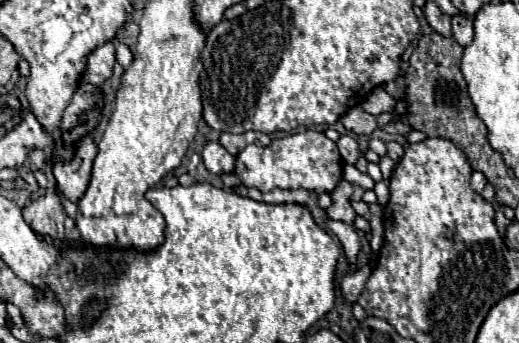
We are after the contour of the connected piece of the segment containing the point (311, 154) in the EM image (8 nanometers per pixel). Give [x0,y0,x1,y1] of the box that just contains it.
[234,129,344,193]

